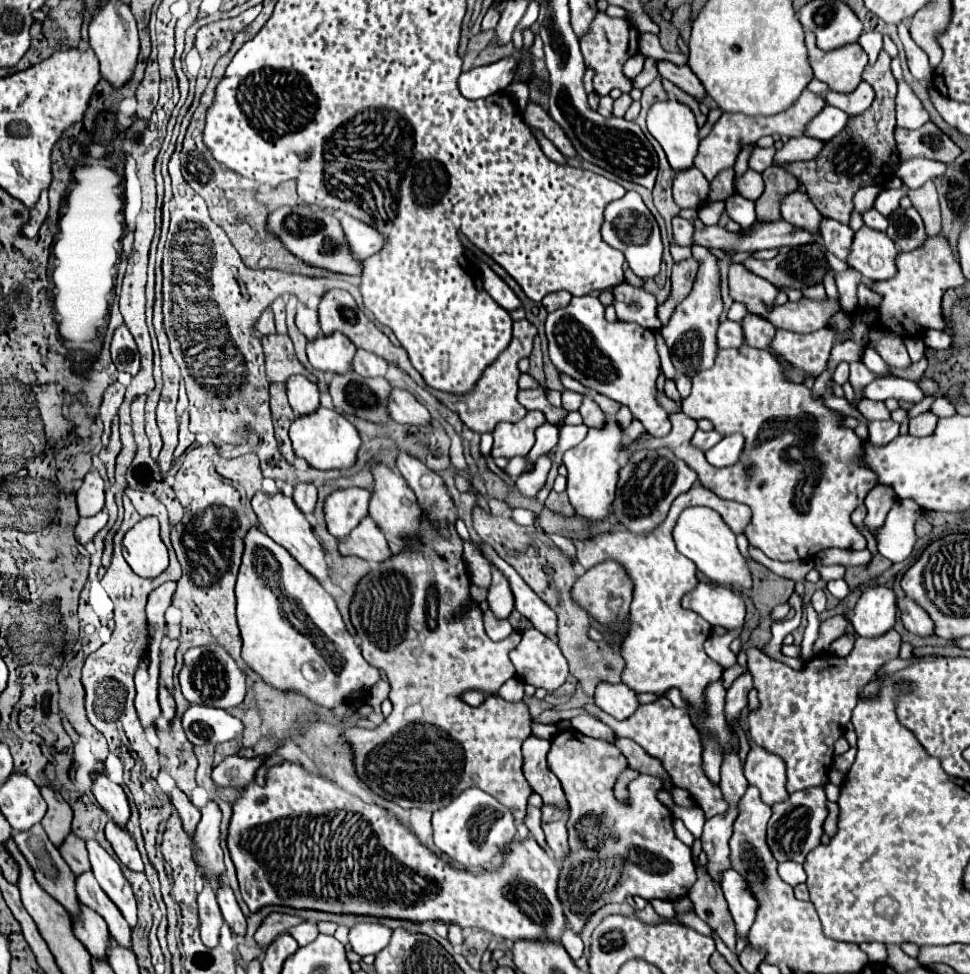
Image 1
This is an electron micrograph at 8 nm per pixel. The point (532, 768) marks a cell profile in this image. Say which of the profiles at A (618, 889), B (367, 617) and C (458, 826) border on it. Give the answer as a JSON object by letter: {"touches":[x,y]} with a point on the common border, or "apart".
{"A":{"touches":[558,779]},"B":{"touches":[522,764]},"C":"apart"}

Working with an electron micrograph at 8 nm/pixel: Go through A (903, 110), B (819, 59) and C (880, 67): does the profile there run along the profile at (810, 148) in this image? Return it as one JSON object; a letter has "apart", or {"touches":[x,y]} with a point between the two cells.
{"A":"apart","B":"apart","C":{"touches":[807,160]}}

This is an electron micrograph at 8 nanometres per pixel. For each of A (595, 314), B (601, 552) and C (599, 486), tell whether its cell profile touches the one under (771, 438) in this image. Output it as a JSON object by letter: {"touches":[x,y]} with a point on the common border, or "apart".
{"A":{"touches":[669,431]},"B":{"touches":[730,500]},"C":{"touches":[622,446]}}

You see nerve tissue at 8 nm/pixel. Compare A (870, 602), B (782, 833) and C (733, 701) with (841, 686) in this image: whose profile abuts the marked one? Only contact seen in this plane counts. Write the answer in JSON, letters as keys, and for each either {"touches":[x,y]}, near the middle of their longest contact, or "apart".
{"A":{"touches":[875,636]},"B":{"touches":[807,788]},"C":{"touches":[752,677]}}

